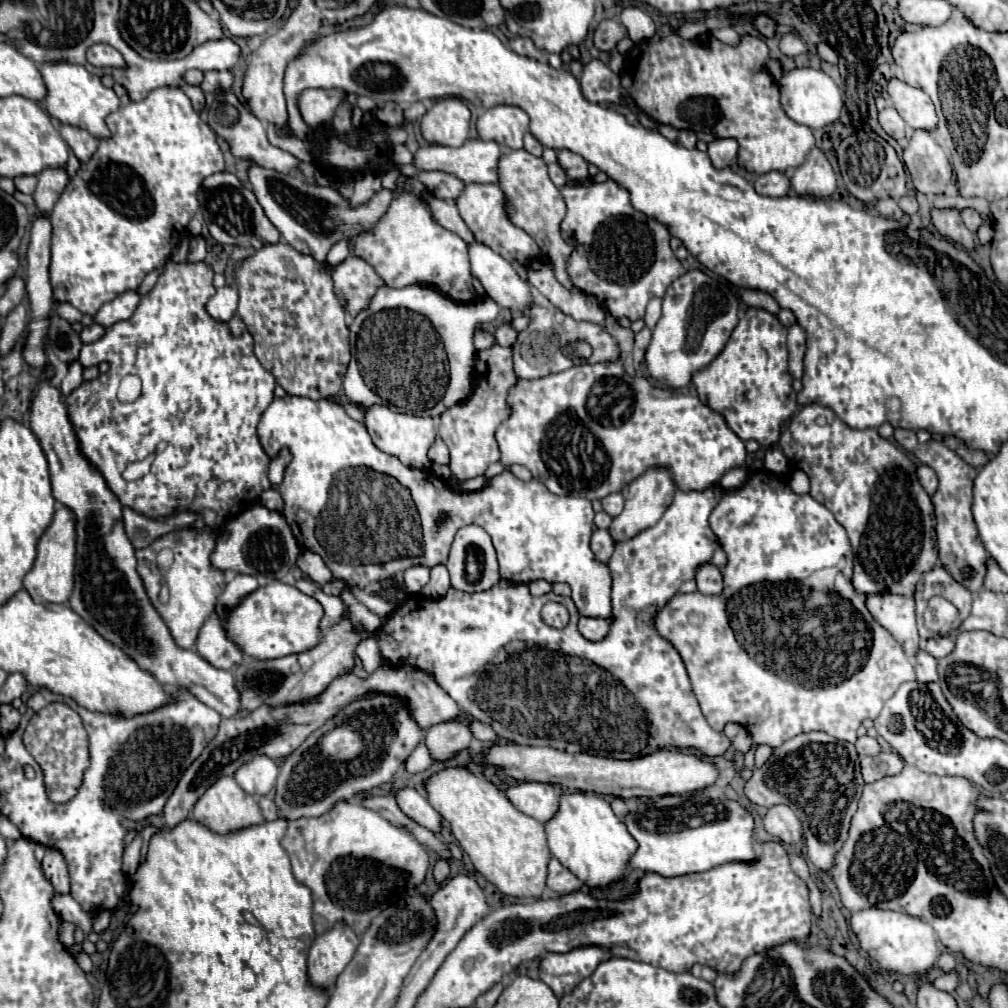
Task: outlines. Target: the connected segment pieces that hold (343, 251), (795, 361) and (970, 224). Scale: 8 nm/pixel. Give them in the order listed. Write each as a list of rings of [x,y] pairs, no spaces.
[[[346,241],[334,243],[334,245],[332,245],[332,251],[328,251],[328,263],[338,265],[338,263],[342,263],[348,255],[350,255],[350,251],[348,251],[348,243],[346,243]]]
[[[800,325],[788,329],[788,351],[790,351],[790,375],[800,379],[804,373],[804,353],[806,353],[806,335]]]
[[[962,209],[962,211],[960,211],[960,215],[962,215],[964,225],[966,225],[972,233],[976,233],[976,231],[978,231],[978,227],[982,225],[982,219],[980,219],[980,215],[978,215],[974,209]]]

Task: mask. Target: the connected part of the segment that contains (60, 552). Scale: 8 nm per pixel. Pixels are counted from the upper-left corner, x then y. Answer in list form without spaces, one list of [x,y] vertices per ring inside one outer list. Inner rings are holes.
[[[58,507],[54,519],[38,543],[38,557],[34,567],[24,577],[24,589],[36,603],[68,603],[74,587],[74,563],[76,563],[76,521],[68,507]]]

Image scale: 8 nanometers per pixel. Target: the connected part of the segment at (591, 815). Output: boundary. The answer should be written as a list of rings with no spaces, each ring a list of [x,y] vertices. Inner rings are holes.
[[[594,793],[562,795],[558,813],[546,823],[546,837],[550,853],[588,887],[608,887],[622,881],[628,873],[628,861],[638,847],[624,821],[614,815],[610,803]]]

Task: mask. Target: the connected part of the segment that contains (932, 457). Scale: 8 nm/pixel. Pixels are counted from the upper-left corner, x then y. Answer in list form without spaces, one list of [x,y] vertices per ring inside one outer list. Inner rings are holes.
[[[896,429],[894,439],[910,453],[916,455],[916,459],[928,467],[932,467],[938,475],[938,491],[932,497],[934,513],[936,513],[936,535],[938,535],[938,551],[940,561],[948,567],[952,577],[966,585],[970,591],[982,589],[984,573],[986,573],[986,559],[988,553],[978,537],[978,529],[972,517],[972,483],[976,479],[976,469],[964,463],[952,449],[948,449],[944,443],[930,439],[928,443],[918,443],[916,433],[910,429]]]

